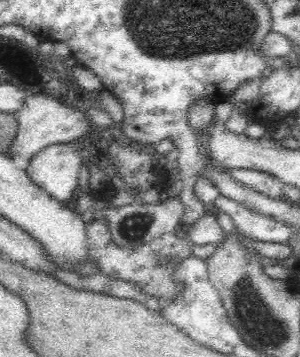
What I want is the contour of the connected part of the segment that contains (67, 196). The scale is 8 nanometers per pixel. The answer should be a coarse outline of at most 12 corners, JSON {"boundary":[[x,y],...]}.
{"boundary":[[55,143],[25,165],[33,185],[63,203],[77,199],[83,159]]}

